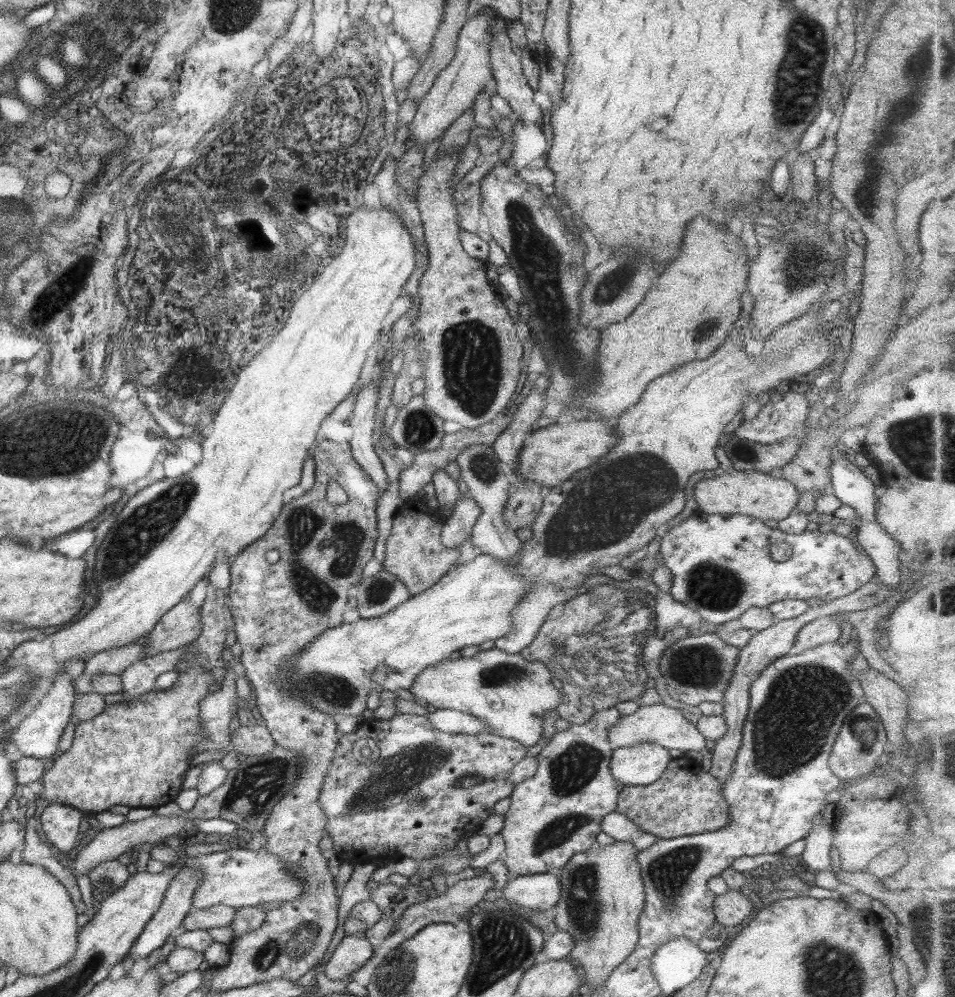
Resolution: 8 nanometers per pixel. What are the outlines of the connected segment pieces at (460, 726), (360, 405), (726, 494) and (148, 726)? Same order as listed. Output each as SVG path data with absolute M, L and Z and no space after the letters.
M435 709L427 714L428 724L444 733L479 734L483 732L483 723L471 715L449 709Z
M365 388L357 394L355 408L349 416L352 435L348 440L351 456L356 464L367 474L367 477L377 486L377 497L387 488L387 474L383 471L381 460L377 457L371 441L371 433L375 424L375 404L377 404L377 392L371 392L371 388Z
M747 470L724 473L711 479L702 479L690 489L697 510L704 514L734 515L739 513L767 520L783 520L789 516L797 504L797 489L783 478L772 478L768 474Z
M192 667L177 673L177 680L165 691L150 690L135 699L131 708L119 702L105 705L103 712L75 725L71 746L55 759L53 765L43 774L42 792L38 796L53 804L62 804L81 811L83 814L97 814L111 806L154 809L172 802L181 791L185 772L191 766L191 758L199 741L205 734L199 724L199 701L209 694L209 686L219 680L220 673L207 668Z

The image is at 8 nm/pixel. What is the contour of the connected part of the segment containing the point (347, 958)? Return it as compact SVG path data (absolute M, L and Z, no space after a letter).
M345 935L324 965L324 974L334 981L345 980L347 975L365 965L372 952L372 946L362 935Z

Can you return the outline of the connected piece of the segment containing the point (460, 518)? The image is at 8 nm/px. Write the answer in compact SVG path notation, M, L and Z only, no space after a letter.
M463 490L455 501L453 510L448 518L443 519L441 528L441 543L447 548L458 548L459 544L471 536L471 529L481 514L479 505Z

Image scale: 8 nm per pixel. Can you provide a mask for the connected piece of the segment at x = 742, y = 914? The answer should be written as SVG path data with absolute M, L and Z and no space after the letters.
M729 887L724 893L715 896L712 911L717 923L732 930L753 910L751 901L747 899L746 890L735 891Z

